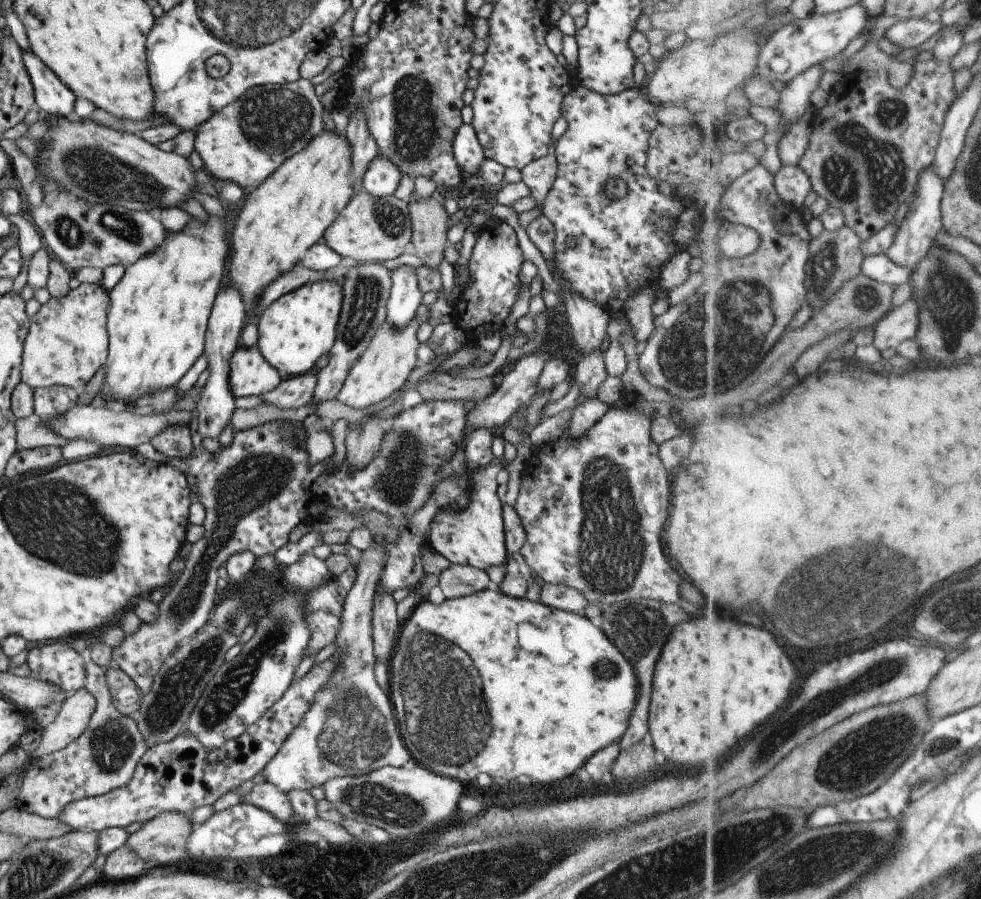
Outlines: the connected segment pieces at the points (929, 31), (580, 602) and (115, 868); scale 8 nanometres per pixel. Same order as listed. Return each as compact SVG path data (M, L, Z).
M912 19L911 21L899 21L891 26L885 38L902 49L909 49L925 42L939 30L942 30L941 22L928 23L927 20Z
M546 583L541 586L540 599L546 606L582 615L586 599L577 591L564 585Z
M123 844L106 857L101 874L111 882L123 882L123 880L135 880L137 876L141 876L141 872L145 872L145 869L144 863Z

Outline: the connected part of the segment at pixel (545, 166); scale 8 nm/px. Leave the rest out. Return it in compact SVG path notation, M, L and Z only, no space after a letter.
M547 154L542 158L528 163L521 170L521 181L529 190L529 197L533 200L534 208L542 207L543 200L555 179L556 159L554 154Z

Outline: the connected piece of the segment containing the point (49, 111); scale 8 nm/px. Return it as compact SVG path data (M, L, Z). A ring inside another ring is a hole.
M21 50L21 55L32 85L35 106L51 117L67 117L73 110L73 94L30 51Z

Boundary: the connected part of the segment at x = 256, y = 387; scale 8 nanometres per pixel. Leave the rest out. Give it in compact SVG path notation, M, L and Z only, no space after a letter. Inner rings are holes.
M239 344L236 347L228 363L228 386L235 397L263 397L266 393L274 390L281 382L280 375L269 364L265 363L256 346L247 349Z

